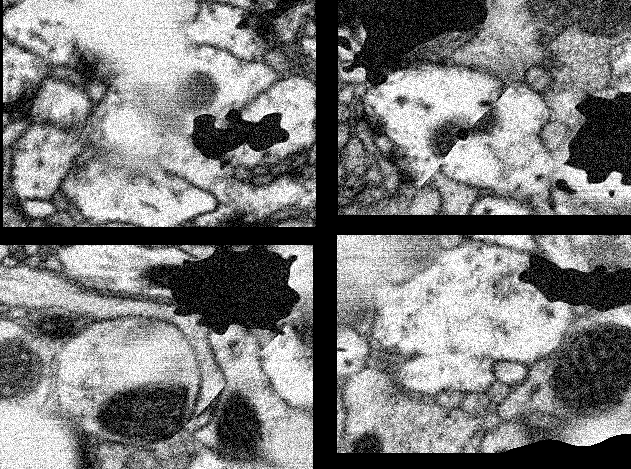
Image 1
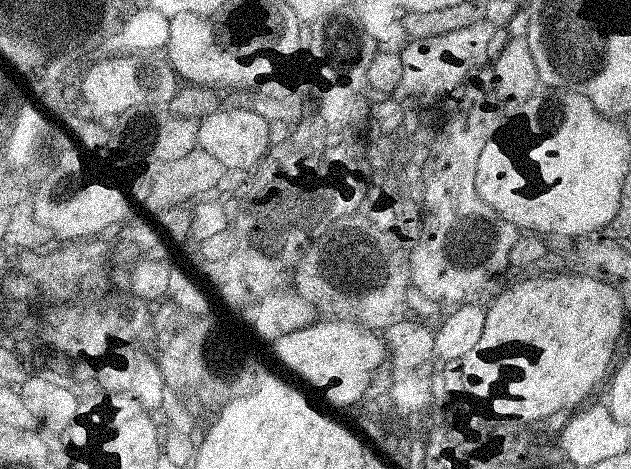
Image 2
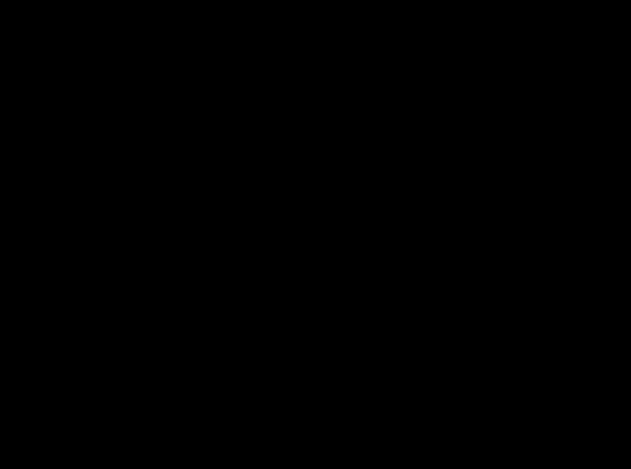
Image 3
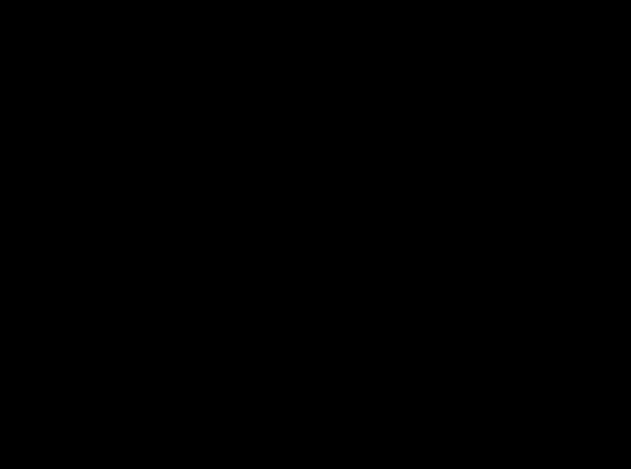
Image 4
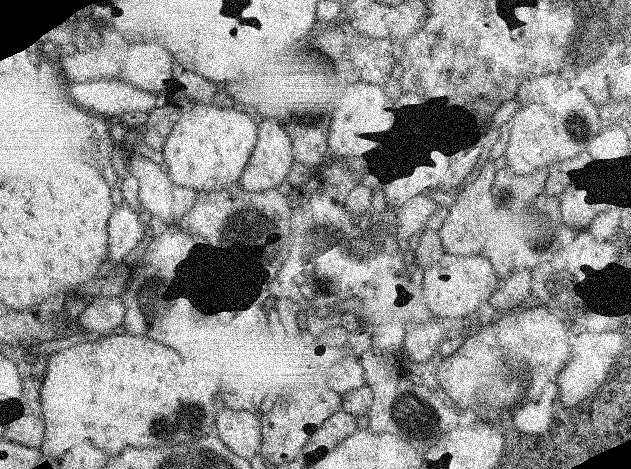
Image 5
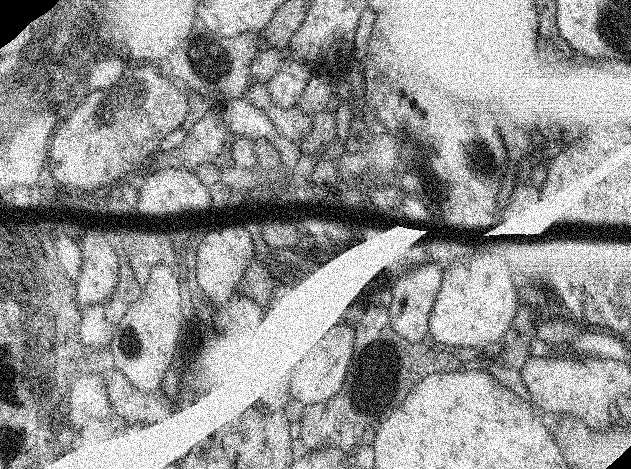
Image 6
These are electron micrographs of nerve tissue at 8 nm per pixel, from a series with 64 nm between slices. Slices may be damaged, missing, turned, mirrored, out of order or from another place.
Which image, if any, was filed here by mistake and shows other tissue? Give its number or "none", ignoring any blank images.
1

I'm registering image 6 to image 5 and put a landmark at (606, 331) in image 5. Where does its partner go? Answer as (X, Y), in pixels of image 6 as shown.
(14, 182)

